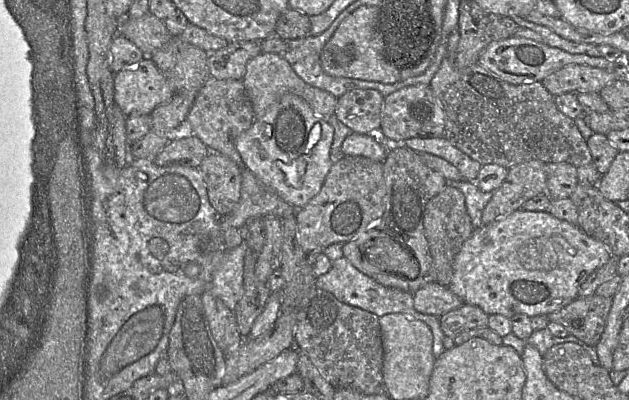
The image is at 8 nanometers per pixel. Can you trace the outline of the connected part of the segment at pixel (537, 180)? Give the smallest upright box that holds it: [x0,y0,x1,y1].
[482,160,547,224]

